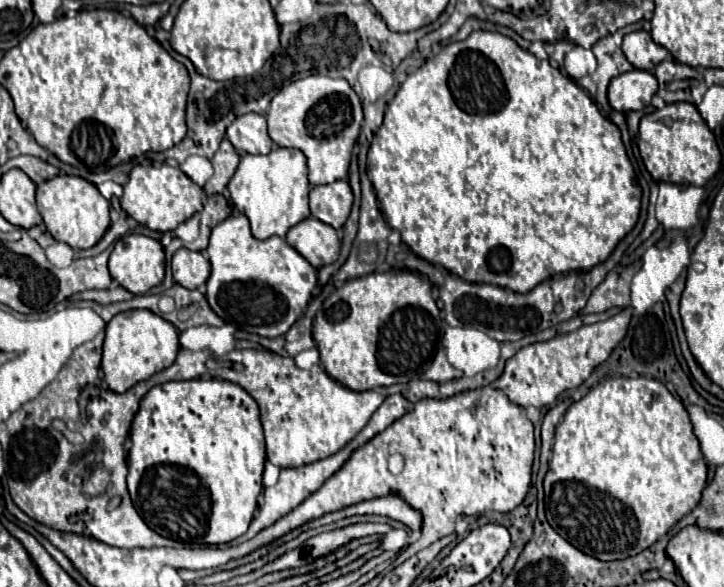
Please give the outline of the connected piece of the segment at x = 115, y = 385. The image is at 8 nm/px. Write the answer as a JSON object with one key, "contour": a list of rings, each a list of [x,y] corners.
{"contour":[[[145,309],[125,311],[115,315],[107,323],[101,369],[109,389],[115,393],[125,393],[139,381],[145,381],[151,375],[171,367],[177,353],[179,353],[179,331],[169,321]]]}

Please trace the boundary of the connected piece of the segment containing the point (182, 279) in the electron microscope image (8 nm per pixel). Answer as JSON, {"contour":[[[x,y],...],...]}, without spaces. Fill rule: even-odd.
{"contour":[[[185,247],[173,255],[171,267],[173,279],[187,289],[199,289],[209,279],[209,259],[203,253],[195,253]]]}

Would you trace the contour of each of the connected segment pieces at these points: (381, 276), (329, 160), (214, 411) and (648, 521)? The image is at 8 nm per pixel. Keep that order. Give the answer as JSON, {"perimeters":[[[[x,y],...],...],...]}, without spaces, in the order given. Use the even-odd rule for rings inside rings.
{"perimeters":[[[[411,271],[371,273],[347,281],[323,301],[313,323],[313,341],[317,343],[325,371],[351,391],[367,391],[397,383],[405,385],[413,379],[421,379],[439,351],[441,337],[443,331],[439,327],[439,309],[431,295],[431,281],[425,275]]],[[[309,75],[283,87],[267,113],[269,137],[277,147],[295,147],[305,153],[309,165],[309,183],[327,185],[347,179],[351,149],[359,137],[363,109],[357,93],[345,79],[327,75]]],[[[191,379],[191,381],[169,381],[163,385],[155,385],[143,397],[141,407],[133,419],[131,441],[133,441],[133,445],[131,445],[129,457],[127,457],[127,463],[129,463],[127,487],[129,487],[131,501],[137,509],[137,513],[155,533],[169,537],[173,541],[187,543],[187,545],[221,545],[221,543],[229,543],[229,541],[241,537],[247,531],[256,509],[264,503],[262,477],[265,466],[265,437],[263,425],[259,419],[259,407],[257,407],[255,399],[251,395],[247,395],[247,391],[243,391],[243,387],[239,387],[237,383],[231,383],[231,381],[223,381],[223,379],[207,379],[207,381]]],[[[619,377],[619,379],[607,379],[593,387],[581,401],[573,403],[563,421],[555,429],[555,445],[553,445],[553,459],[549,461],[549,471],[545,475],[543,487],[545,487],[545,513],[549,525],[563,537],[567,539],[573,547],[583,551],[585,555],[591,555],[601,561],[613,561],[613,559],[627,559],[633,555],[639,555],[647,547],[651,547],[661,535],[665,535],[683,515],[687,515],[699,501],[701,501],[701,491],[707,483],[707,461],[703,459],[703,453],[699,449],[699,441],[693,433],[693,425],[689,419],[689,413],[685,405],[669,393],[669,389],[659,383],[657,379],[649,377]]]]}

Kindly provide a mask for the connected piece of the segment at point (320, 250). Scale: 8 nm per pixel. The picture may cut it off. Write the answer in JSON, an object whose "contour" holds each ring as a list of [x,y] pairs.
{"contour":[[[309,217],[287,233],[287,243],[299,251],[315,269],[337,261],[341,241],[333,227],[327,223],[319,223],[319,219]]]}

